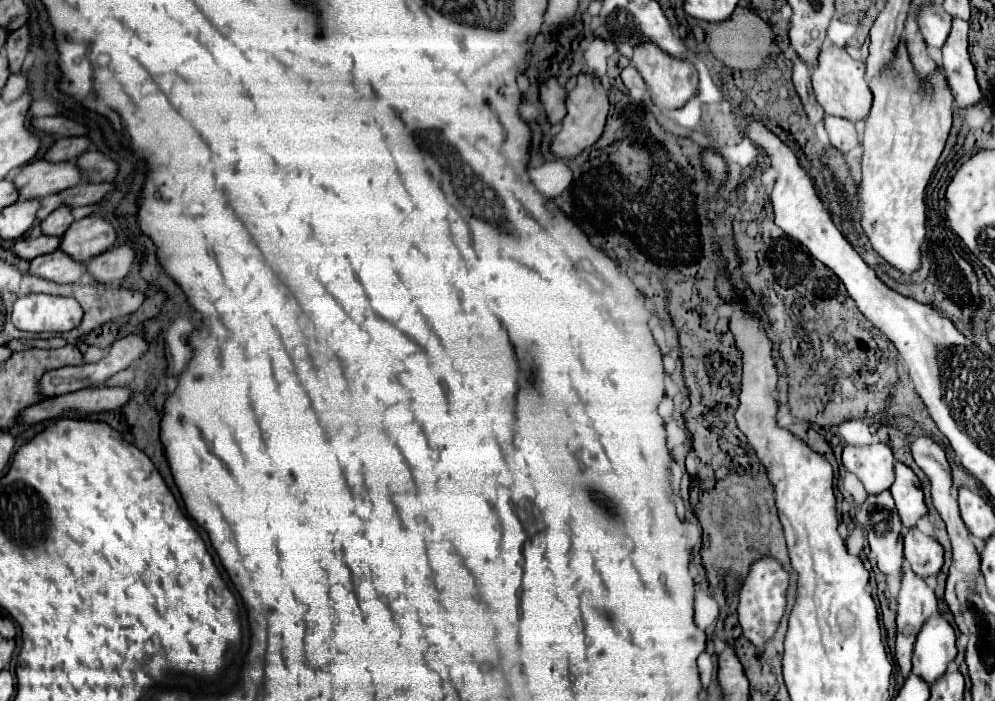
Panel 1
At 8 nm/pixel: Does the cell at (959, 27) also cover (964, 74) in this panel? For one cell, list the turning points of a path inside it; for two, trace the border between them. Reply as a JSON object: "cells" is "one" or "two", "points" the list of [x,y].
{"cells":"one","points":[[960,50]]}

